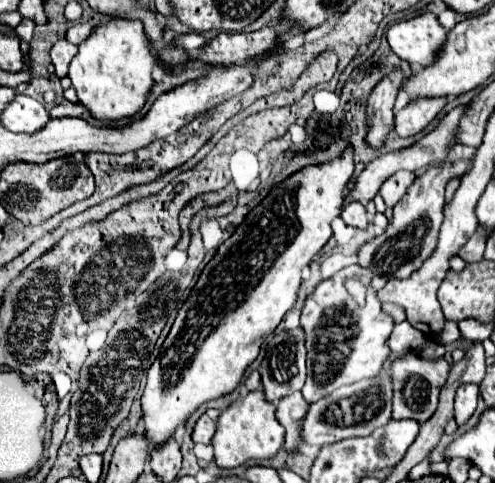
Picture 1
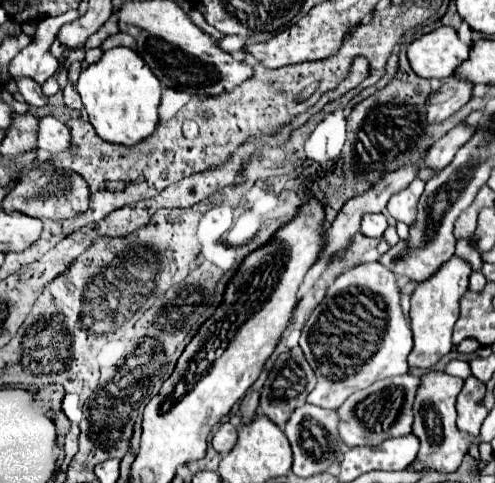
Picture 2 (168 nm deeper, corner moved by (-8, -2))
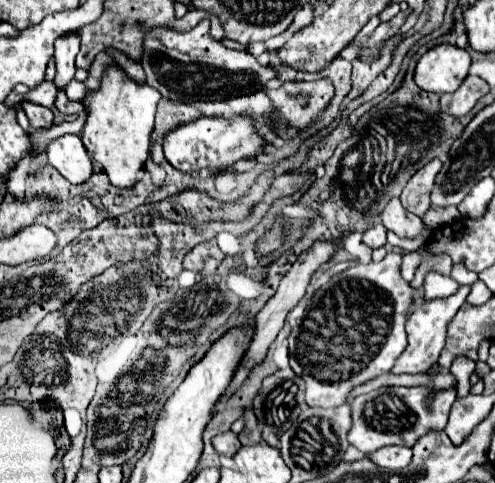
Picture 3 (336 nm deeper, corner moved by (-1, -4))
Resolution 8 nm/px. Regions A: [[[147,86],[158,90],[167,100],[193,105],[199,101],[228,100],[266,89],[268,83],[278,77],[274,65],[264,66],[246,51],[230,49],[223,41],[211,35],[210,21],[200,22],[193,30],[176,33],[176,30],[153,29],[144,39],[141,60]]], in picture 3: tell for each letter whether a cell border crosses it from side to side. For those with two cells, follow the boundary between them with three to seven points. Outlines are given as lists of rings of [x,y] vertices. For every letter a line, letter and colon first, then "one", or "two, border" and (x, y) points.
A: one

